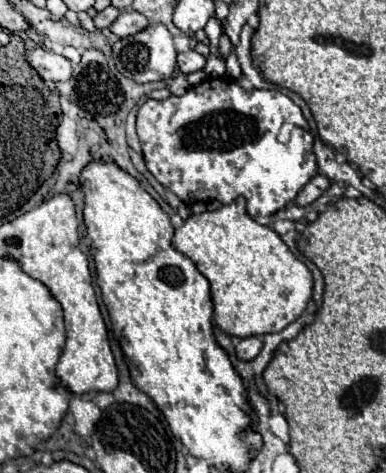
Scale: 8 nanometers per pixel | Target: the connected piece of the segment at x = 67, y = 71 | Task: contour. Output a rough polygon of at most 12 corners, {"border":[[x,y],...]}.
{"border":[[45,48],[29,50],[27,60],[43,80],[71,76],[71,62]]}

